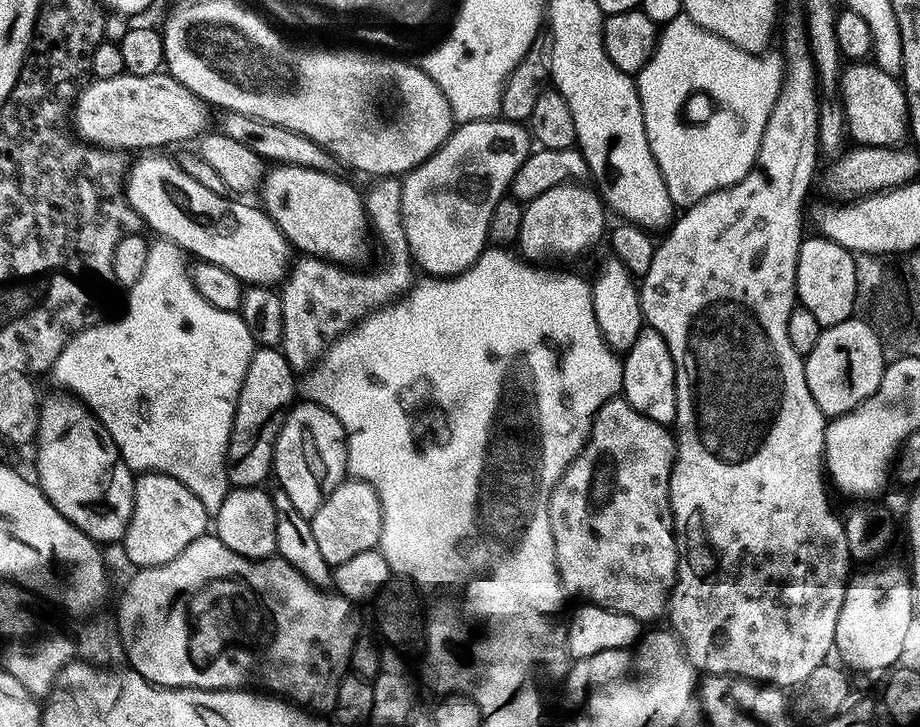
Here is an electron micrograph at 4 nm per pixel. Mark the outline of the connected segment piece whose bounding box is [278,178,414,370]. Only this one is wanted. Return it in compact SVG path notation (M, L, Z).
M380 178L369 192L366 192L366 211L371 231L380 239L380 248L384 251L384 265L373 272L356 272L355 267L322 260L318 256L301 255L289 267L287 276L279 285L282 302L282 338L280 344L284 357L290 362L293 370L307 370L324 354L324 349L336 339L343 336L354 324L360 323L369 312L384 307L400 299L414 283L414 261L408 243L406 230L402 230L402 183L396 178Z

